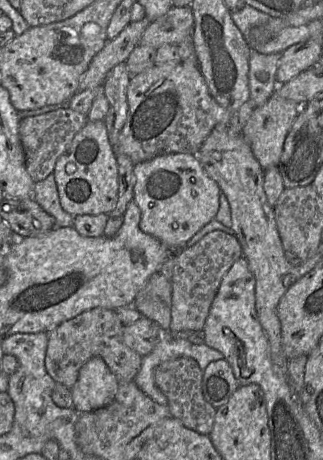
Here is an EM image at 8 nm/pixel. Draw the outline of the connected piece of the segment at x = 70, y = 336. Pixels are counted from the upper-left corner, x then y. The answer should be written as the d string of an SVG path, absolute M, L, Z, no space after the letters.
M94 308L64 321L47 333L47 373L55 382L72 389L82 366L92 357L99 356L116 376L119 385L133 381L141 367L142 356L125 344L123 329L124 324L113 309Z

